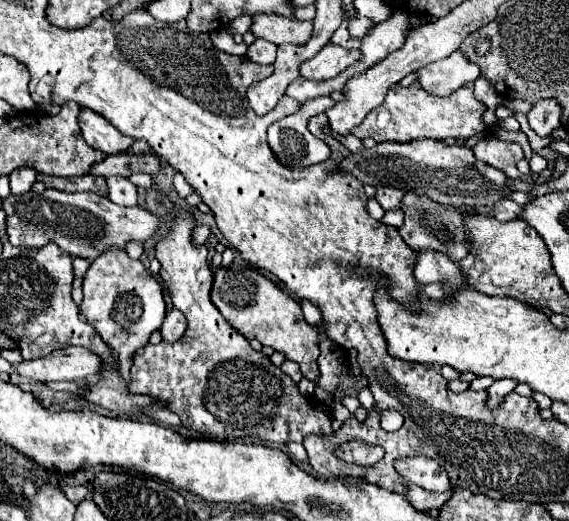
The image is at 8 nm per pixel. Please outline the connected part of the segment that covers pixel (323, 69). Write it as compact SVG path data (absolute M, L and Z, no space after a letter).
M327 44L317 52L317 56L313 56L311 60L307 60L307 64L301 66L301 76L311 80L331 80L345 68L355 64L359 58L359 50L345 50L335 44Z

